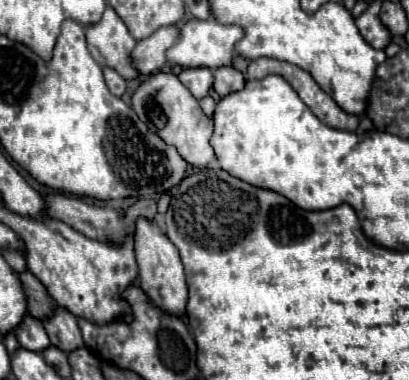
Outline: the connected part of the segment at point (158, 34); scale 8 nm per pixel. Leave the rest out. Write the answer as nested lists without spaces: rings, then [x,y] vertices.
[[[169,25],[169,27],[157,29],[151,37],[139,41],[135,51],[131,53],[131,59],[139,67],[141,75],[147,77],[161,71],[161,67],[167,61],[165,53],[169,47],[177,43],[177,39],[179,39],[179,29],[175,25]]]

